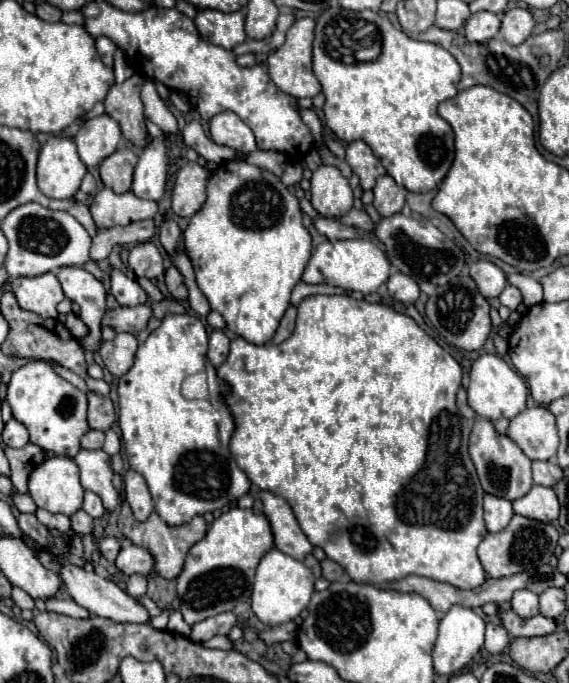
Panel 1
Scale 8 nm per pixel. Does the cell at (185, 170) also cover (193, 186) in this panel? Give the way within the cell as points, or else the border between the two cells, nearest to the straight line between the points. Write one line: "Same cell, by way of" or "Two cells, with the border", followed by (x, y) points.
Same cell, by way of (191, 178)

